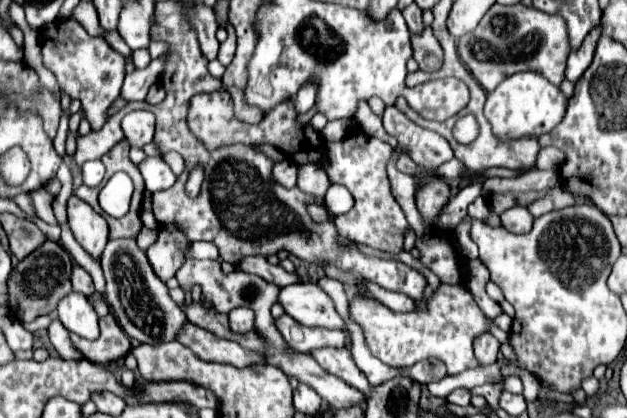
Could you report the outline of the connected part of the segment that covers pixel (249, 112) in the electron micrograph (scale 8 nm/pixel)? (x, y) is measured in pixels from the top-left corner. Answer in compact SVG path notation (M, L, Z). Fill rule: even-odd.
M230 88L230 94L232 94L232 100L234 100L234 110L236 110L236 116L244 122L256 122L264 116L264 112L256 106L250 106L244 98L244 92L240 88Z

